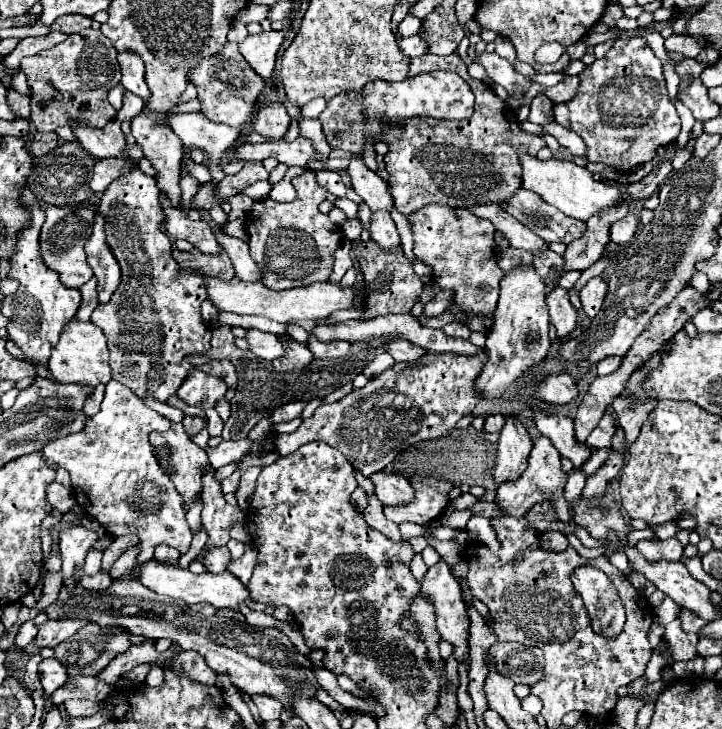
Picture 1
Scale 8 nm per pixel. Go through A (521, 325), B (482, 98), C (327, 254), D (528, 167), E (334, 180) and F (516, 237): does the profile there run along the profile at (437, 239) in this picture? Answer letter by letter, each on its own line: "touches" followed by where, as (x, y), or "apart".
A: touches (498, 294)
B: touches (439, 204)
C: apart
D: apart
E: apart
F: touches (483, 218)

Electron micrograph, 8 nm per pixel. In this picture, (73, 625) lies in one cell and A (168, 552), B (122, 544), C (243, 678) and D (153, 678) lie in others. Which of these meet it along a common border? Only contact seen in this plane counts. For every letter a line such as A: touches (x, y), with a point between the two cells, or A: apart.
A: apart
B: apart
C: touches (70, 617)
D: apart

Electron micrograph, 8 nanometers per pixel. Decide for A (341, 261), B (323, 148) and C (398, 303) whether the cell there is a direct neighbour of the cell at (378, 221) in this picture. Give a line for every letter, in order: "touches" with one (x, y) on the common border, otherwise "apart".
A: apart
B: apart
C: touches (381, 246)

